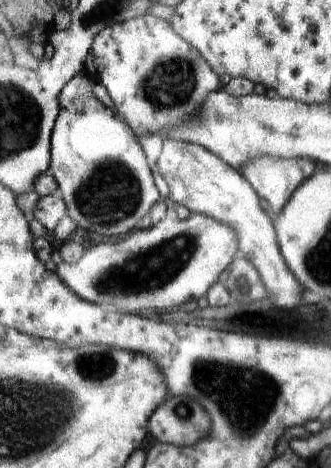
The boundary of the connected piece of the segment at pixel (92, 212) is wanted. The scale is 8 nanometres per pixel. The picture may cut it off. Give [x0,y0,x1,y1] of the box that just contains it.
[49,72,161,239]

